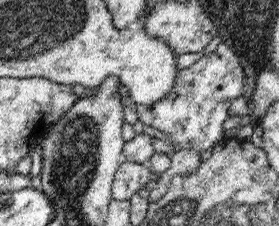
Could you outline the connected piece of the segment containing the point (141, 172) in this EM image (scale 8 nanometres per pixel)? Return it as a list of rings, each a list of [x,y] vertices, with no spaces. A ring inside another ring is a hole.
[[[122,161],[114,176],[111,196],[118,201],[129,200],[140,188],[145,188],[152,182],[155,185],[160,176],[160,173],[151,175],[147,164]]]

